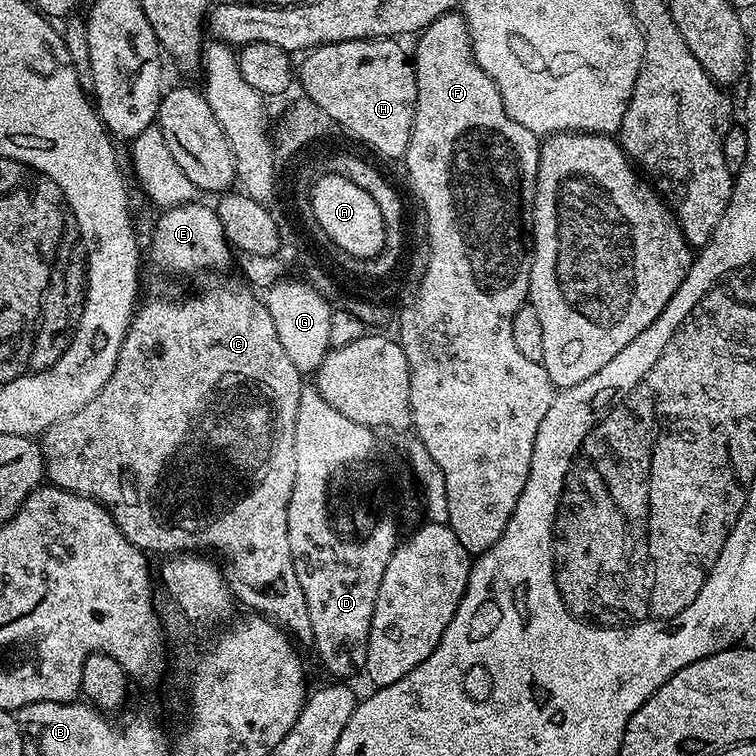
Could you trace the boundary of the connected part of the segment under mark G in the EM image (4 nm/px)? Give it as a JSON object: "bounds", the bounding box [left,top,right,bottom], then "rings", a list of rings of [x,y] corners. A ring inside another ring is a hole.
{"bounds":[266,278,334,374],"rings":[[[281,278],[272,288],[267,289],[266,303],[270,318],[274,318],[274,330],[278,330],[278,338],[290,362],[294,362],[301,374],[312,374],[332,348],[330,322],[334,308],[327,304],[324,294],[309,287],[303,279],[288,279]]]}

